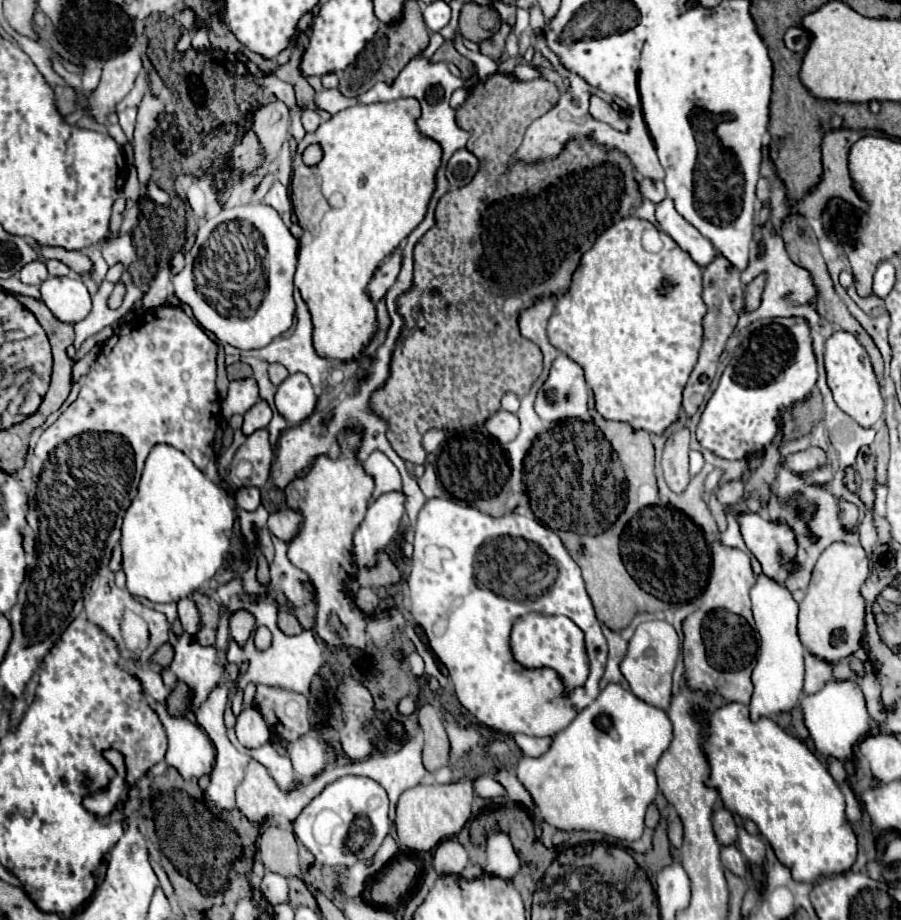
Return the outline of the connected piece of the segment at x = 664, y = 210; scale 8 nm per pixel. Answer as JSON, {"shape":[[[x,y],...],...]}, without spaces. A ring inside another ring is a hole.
{"shape":[[[671,198],[655,204],[655,218],[659,228],[667,232],[699,266],[705,266],[705,262],[711,262],[717,256],[713,244],[707,238],[701,238],[701,234],[697,234],[697,230],[677,214]]]}

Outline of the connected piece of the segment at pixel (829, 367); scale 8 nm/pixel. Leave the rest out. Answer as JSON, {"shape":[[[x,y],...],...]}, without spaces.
{"shape":[[[845,330],[833,332],[825,340],[825,372],[827,372],[827,386],[833,392],[833,400],[837,406],[847,412],[853,420],[861,426],[871,428],[883,414],[883,396],[879,390],[879,382],[875,378],[871,360],[865,348],[857,342],[857,338]]]}

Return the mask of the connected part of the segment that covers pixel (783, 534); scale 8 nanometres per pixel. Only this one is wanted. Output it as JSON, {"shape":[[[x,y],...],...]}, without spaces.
{"shape":[[[739,512],[737,522],[739,522],[741,536],[745,540],[745,546],[759,560],[765,576],[783,584],[789,578],[789,574],[799,570],[799,564],[795,560],[799,546],[797,546],[797,540],[795,540],[795,532],[793,532],[793,528],[787,520],[781,520],[781,518],[779,520],[769,520],[759,512]]]}

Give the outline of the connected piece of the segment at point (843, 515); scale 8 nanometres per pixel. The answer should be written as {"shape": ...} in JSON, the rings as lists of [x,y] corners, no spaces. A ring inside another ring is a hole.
{"shape":[[[839,502],[839,520],[845,530],[855,530],[857,520],[859,520],[859,510],[855,504],[849,502]]]}

